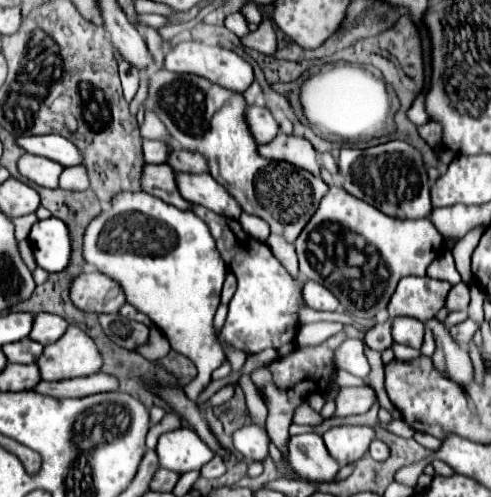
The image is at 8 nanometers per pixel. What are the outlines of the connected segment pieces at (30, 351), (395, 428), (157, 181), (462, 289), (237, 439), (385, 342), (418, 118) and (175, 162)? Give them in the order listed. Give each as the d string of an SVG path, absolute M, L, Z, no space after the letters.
M21 339L19 343L9 343L7 347L3 347L3 353L7 355L7 359L11 359L11 363L35 363L41 353L43 353L43 345L33 341L33 339Z
M393 420L389 424L380 425L389 432L406 439L413 438L415 434L415 431L403 420Z
M163 163L163 165L145 165L143 169L143 191L159 197L161 201L175 205L177 209L193 211L193 203L187 201L177 187L175 171Z
M461 281L451 287L447 301L445 301L445 309L461 311L461 309L467 309L467 305L469 305L469 287Z
M249 423L239 427L232 435L233 445L251 461L263 461L269 457L269 435L267 429Z
M377 323L367 335L365 335L365 343L369 349L375 349L375 351L385 351L387 347L391 347L393 339L391 339L391 329L387 327L387 323Z
M419 95L419 97L415 99L415 103L413 103L413 107L409 109L407 117L409 117L415 125L423 125L423 123L429 121L429 115L427 115L427 111L425 111L425 95Z
M175 149L171 153L171 167L177 173L209 173L209 163L203 155L187 149Z

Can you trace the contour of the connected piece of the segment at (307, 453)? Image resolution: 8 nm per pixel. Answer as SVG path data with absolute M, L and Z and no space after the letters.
M317 433L291 437L289 463L307 481L333 481L339 465L331 459L323 439Z

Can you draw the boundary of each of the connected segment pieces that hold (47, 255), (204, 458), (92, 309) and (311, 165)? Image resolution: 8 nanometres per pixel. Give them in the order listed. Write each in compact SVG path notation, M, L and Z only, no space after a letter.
M49 217L37 221L29 233L35 261L49 273L59 273L69 267L71 261L71 237L69 229L61 219Z
M181 427L159 437L157 455L163 469L187 473L191 469L201 469L217 455L217 451L211 449L195 431Z
M101 271L81 273L71 287L71 301L89 313L117 313L125 303L123 287Z
M279 135L279 139L273 139L267 145L259 145L259 153L267 159L275 161L289 161L295 167L301 167L313 175L321 173L321 167L317 163L317 151L307 139L295 137L295 135Z

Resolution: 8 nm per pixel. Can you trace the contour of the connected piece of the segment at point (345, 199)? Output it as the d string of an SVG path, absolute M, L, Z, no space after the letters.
M331 187L325 193L325 197L319 203L319 209L295 241L301 275L327 287L335 297L339 297L345 311L363 319L373 319L377 317L377 313L385 311L399 279L409 275L425 275L429 263L439 255L441 247L443 235L435 229L435 225L429 219L389 217L373 205L367 205L365 201L349 195L341 187Z

